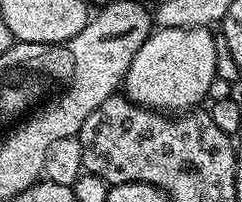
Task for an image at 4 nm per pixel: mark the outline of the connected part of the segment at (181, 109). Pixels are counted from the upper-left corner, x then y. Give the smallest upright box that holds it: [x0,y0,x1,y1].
[122,27,216,115]

